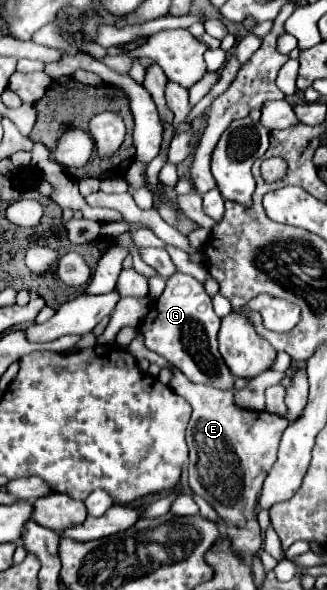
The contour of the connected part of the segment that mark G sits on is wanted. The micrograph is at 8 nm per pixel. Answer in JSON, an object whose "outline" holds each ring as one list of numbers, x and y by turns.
{"outline":[[176,272,168,280,162,296,152,304,138,330,144,334,144,342,150,350,170,360,192,382,232,390,232,374,218,352,218,328,220,318,214,314,212,298,206,294,204,286,196,278]]}

